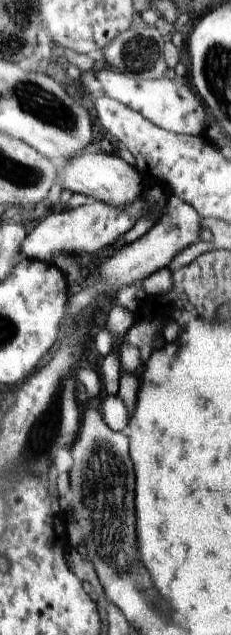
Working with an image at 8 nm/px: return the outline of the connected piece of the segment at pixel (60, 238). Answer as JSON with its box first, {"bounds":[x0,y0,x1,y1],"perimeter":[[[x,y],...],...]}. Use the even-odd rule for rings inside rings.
{"bounds":[19,197,147,262],"perimeter":[[[141,197],[126,208],[117,208],[112,204],[94,199],[90,199],[78,208],[70,207],[68,210],[61,208],[60,211],[43,219],[27,234],[26,239],[20,244],[19,257],[50,262],[55,254],[94,253],[121,239],[144,212],[147,212],[147,204]]]}

